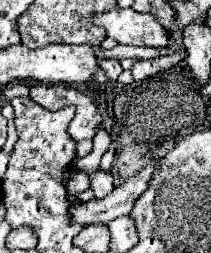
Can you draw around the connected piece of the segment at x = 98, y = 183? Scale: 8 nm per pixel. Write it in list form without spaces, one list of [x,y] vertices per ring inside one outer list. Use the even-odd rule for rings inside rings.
[[[93,173],[91,175],[91,189],[95,193],[95,199],[105,197],[113,189],[113,177],[111,173]]]

